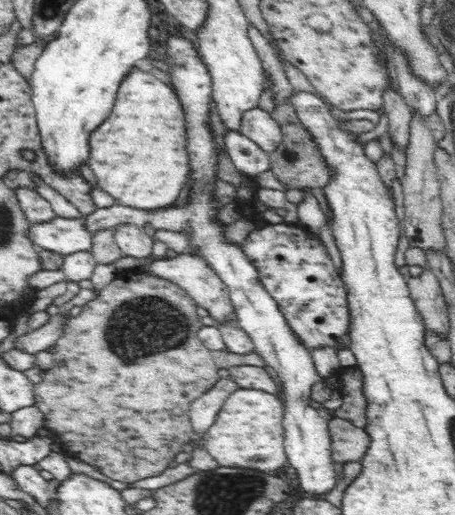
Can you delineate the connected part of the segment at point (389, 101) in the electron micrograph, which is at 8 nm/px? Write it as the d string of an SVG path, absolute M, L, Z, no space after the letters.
M390 83L383 94L383 106L386 111L388 136L392 144L397 144L405 153L409 146L409 122L412 112L406 105L405 99L400 95L399 90L393 90Z

